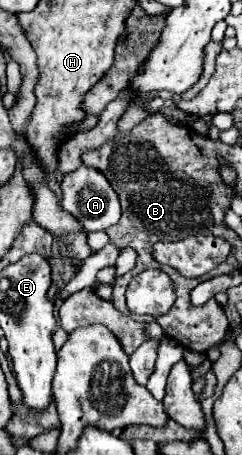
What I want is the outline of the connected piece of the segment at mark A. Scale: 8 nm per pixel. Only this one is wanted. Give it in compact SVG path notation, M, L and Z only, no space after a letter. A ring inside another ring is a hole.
M83 164L77 172L65 176L65 180L61 184L61 190L63 190L63 204L61 206L67 212L71 212L87 232L91 232L91 230L107 230L109 226L119 222L119 218L121 218L119 198L117 198L115 190L109 186L107 178L99 170L87 168Z

